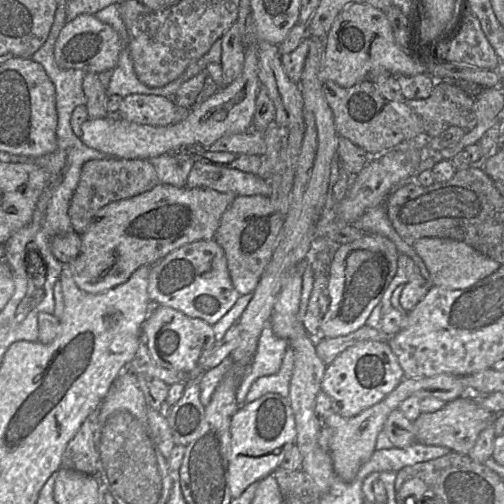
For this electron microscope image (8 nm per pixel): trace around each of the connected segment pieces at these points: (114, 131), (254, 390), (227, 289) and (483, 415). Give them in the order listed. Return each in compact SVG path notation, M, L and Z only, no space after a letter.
M250 43L246 46L244 66L238 78L191 109L185 119L166 126L151 126L108 116L89 118L82 124L81 140L88 147L105 153L108 158L122 159L150 159L170 151L179 151L174 149L181 146L211 144L224 136L242 134L252 129L256 98L261 86L258 55L255 45Z
M289 347L285 352L279 371L274 375L258 378L252 384L244 404L252 403L267 393L288 397L293 368L294 350Z
M215 239L199 240L179 247L151 266L148 279L151 302L178 310L213 326L241 296L234 288L225 253Z
M464 395L445 404L432 413L421 413L413 422L416 442L429 446L442 446L459 454L468 454L479 434L493 425L496 415L476 404L469 395Z

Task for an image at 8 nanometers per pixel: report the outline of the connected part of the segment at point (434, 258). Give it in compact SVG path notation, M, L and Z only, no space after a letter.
M421 238L413 245L418 256L425 263L432 286L460 290L468 288L494 273L500 263L479 253L463 242L443 238Z

